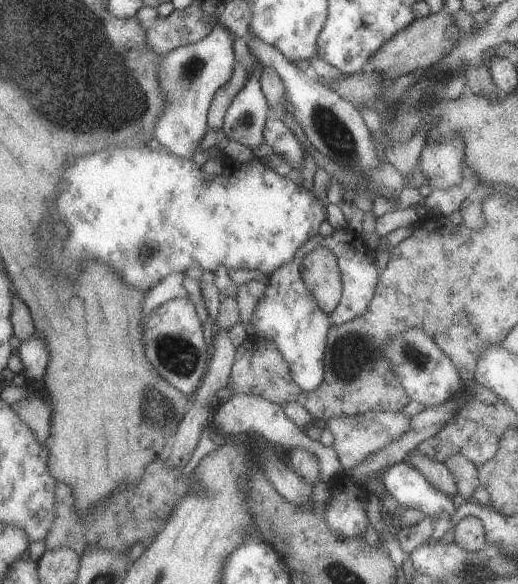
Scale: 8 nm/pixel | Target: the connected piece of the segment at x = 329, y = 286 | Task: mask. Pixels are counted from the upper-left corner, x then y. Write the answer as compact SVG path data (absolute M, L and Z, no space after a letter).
M316 247L300 265L300 277L323 313L331 313L341 297L341 280L335 254Z

